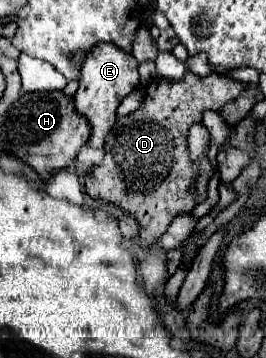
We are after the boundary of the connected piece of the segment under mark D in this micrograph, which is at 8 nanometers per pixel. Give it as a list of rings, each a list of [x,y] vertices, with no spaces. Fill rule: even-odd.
[[[190,71],[182,81],[152,79],[146,87],[144,103],[134,113],[116,121],[104,145],[102,165],[94,167],[92,177],[86,179],[86,193],[134,217],[140,229],[142,249],[154,245],[166,233],[174,217],[190,213],[196,203],[206,199],[212,163],[208,157],[202,157],[200,169],[194,169],[186,147],[188,129],[192,123],[202,121],[206,109],[218,111],[222,105],[242,95],[244,89],[244,83],[218,73],[200,77]],[[192,179],[196,179],[198,195],[188,193]]]

